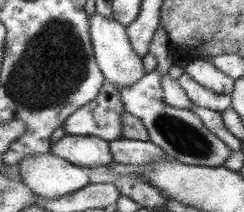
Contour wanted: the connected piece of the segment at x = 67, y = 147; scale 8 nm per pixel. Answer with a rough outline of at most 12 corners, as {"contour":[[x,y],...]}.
{"contour":[[66,135],[50,154],[77,167],[112,162],[108,142]]}

